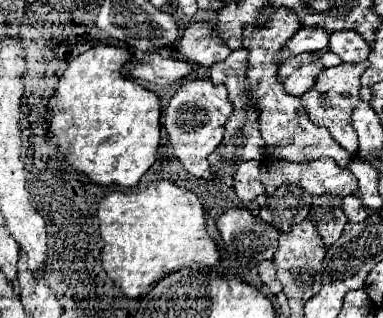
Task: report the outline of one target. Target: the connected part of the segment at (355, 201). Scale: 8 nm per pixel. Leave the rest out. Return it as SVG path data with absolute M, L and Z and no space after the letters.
M354 194L344 198L344 212L346 212L346 218L350 222L362 222L366 218L366 208L364 208L362 200Z

